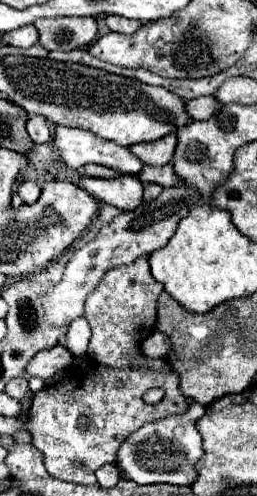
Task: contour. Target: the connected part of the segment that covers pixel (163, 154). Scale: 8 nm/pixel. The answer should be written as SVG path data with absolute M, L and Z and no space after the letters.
M169 133L157 141L151 141L151 143L131 145L129 151L133 155L137 155L145 165L167 165L173 157L175 145L177 145L177 135Z

